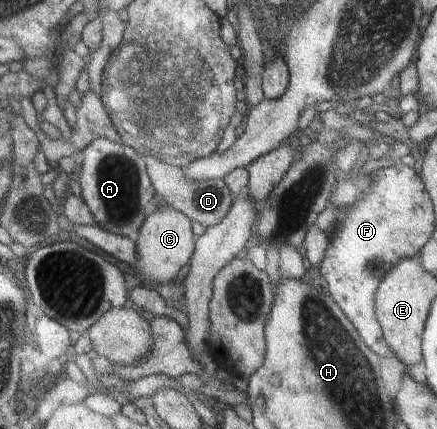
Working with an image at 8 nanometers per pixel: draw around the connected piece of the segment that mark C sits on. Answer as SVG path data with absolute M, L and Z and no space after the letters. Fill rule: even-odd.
M164 206L148 214L138 231L139 267L134 270L143 285L173 283L182 267L191 263L196 239L192 222L191 217L174 206Z

